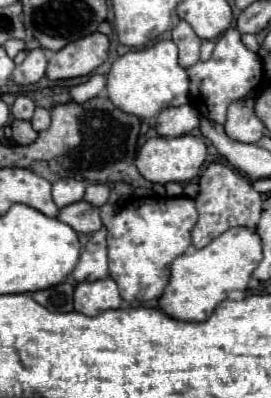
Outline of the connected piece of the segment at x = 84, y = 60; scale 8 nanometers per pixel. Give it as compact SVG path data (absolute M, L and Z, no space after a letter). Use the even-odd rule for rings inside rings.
M101 32L79 38L79 42L67 44L55 52L47 66L49 80L67 80L91 74L109 56L109 38Z

